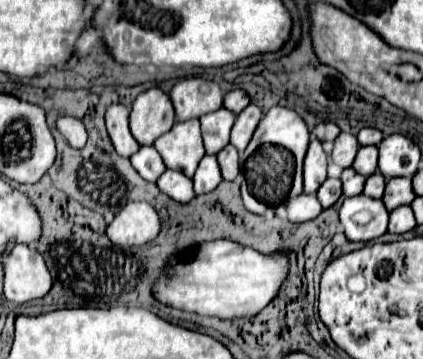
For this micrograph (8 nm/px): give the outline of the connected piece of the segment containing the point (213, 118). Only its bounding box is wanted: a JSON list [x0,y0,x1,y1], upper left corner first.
[200,108,236,154]

